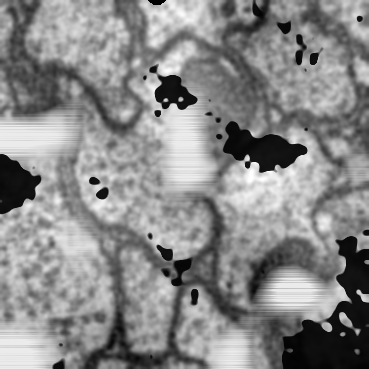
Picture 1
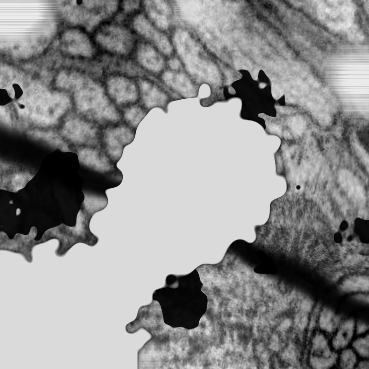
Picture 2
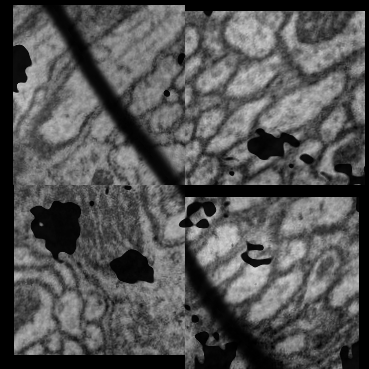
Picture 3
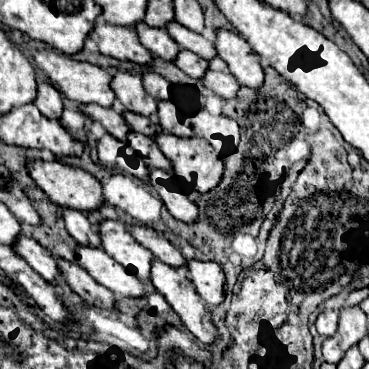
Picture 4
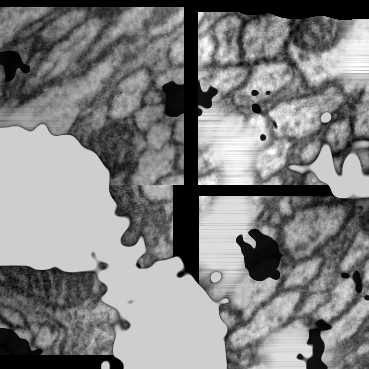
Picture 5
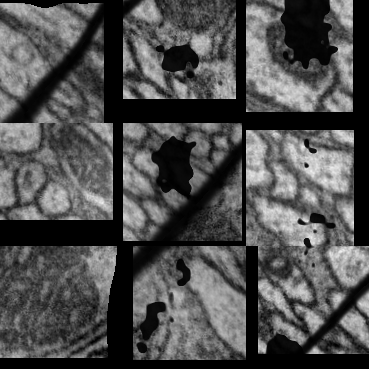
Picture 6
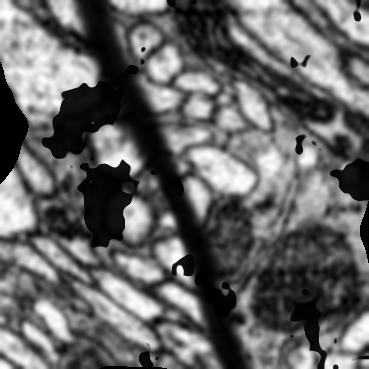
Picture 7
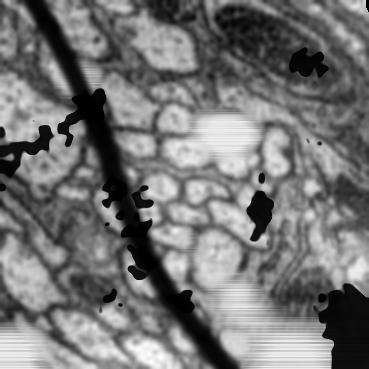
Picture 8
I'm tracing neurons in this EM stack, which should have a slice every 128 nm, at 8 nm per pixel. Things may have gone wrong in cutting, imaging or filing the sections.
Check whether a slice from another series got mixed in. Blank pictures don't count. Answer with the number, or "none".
1

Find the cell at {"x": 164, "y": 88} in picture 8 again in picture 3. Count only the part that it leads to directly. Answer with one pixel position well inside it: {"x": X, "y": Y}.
{"x": 211, "y": 43}

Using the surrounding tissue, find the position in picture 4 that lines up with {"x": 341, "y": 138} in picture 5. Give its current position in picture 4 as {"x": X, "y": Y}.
{"x": 56, "y": 112}

